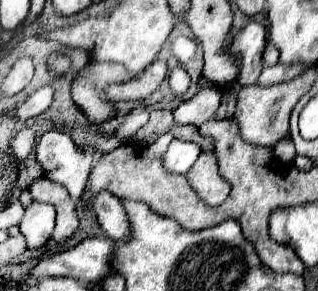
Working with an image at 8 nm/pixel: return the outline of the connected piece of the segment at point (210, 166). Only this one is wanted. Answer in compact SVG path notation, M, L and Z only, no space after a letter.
M202 151L198 161L192 165L192 169L186 173L190 185L196 189L200 199L210 205L222 205L230 195L230 183L224 181L224 177L218 171L218 161L212 151Z

